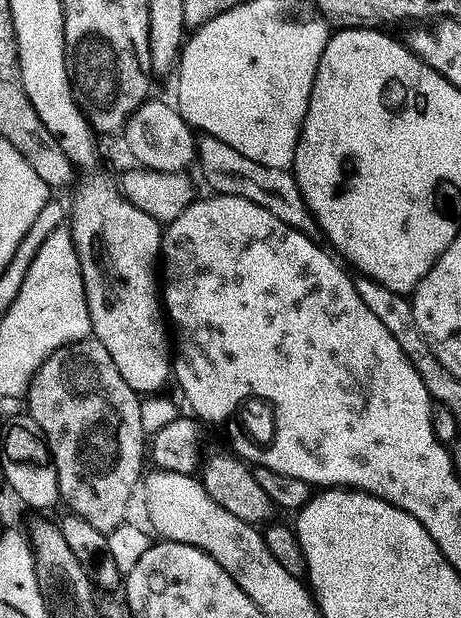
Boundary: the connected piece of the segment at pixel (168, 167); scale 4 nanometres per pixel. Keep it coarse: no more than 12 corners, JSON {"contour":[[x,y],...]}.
{"contour":[[149,100],[124,139],[139,167],[184,174],[199,159],[175,105]]}

